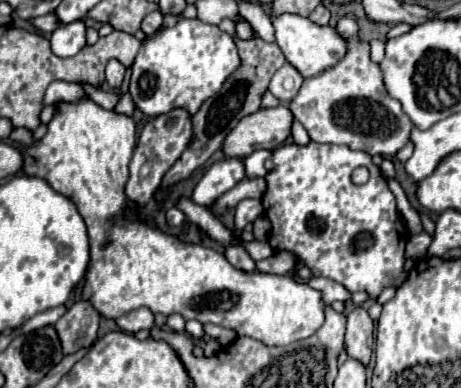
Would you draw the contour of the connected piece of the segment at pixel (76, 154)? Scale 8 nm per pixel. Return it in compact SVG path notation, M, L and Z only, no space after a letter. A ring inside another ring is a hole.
M83 97L77 103L55 103L55 115L47 123L45 137L29 147L21 147L23 171L31 177L45 179L59 195L71 199L85 219L91 241L91 263L87 271L83 299L89 299L103 317L117 319L133 309L147 307L153 313L163 313L167 317L177 313L185 321L195 319L199 323L225 325L235 329L239 335L247 335L265 345L289 345L291 341L311 337L325 319L325 305L319 291L311 289L309 285L297 283L293 277L267 275L259 271L239 271L225 259L225 255L219 255L213 249L165 235L157 227L143 225L139 217L128 220L123 216L125 207L135 207L135 203L125 199L124 192L135 143L137 133L131 117L107 111L93 103L89 97Z

